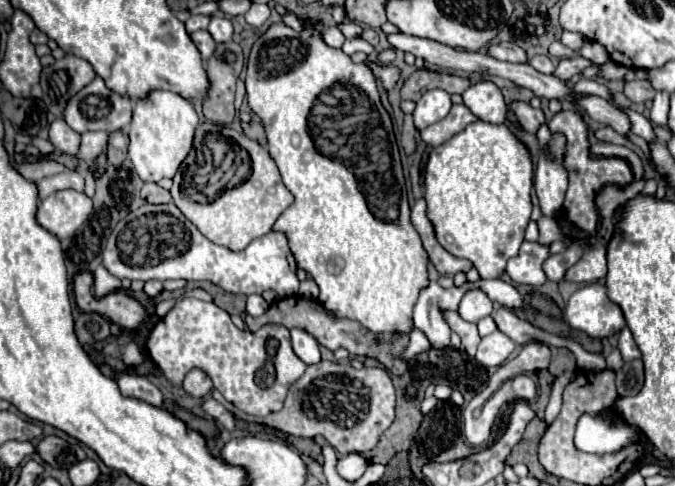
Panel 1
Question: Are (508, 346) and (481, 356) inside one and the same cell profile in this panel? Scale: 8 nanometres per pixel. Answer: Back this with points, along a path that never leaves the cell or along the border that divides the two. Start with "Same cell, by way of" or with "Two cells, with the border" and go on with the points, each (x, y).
Same cell, by way of (493, 348)

